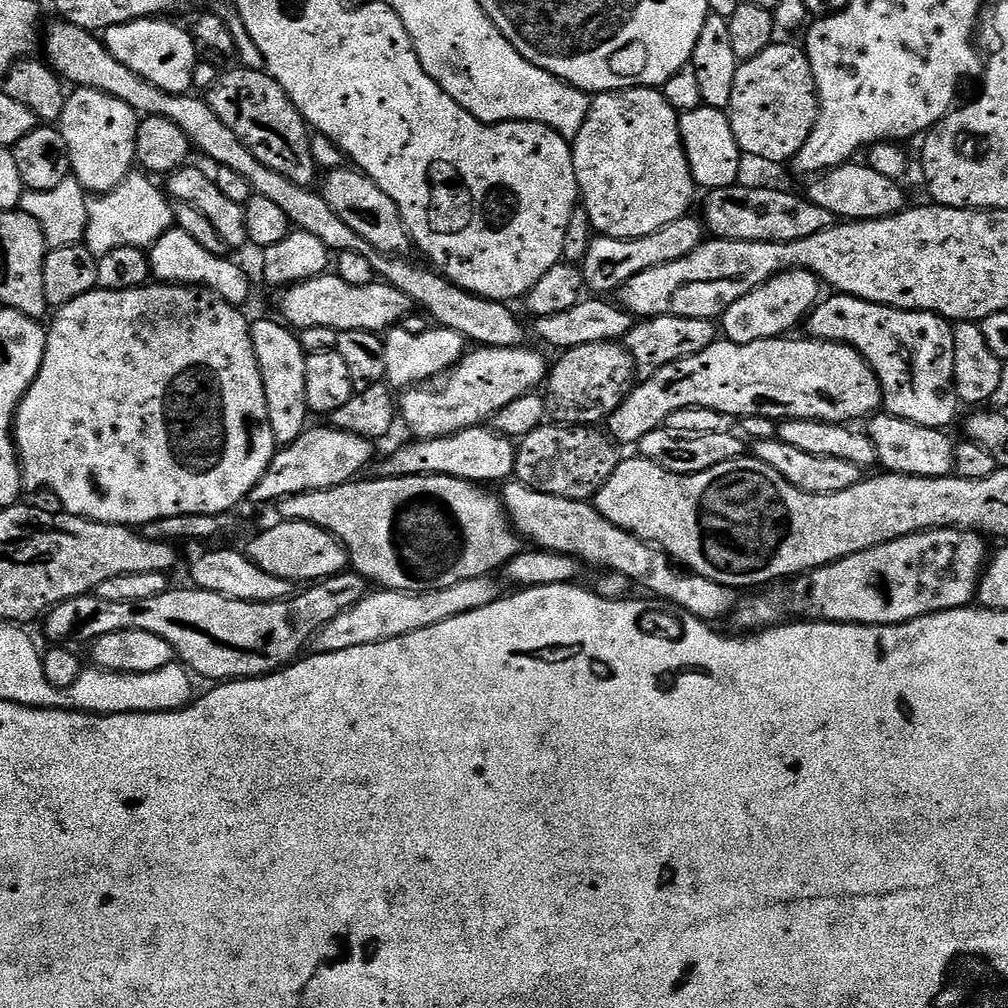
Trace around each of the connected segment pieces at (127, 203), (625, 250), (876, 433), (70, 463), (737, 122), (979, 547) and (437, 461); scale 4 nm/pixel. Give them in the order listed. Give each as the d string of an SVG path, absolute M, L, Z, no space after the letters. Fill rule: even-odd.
M144 174L127 176L114 190L96 194L88 201L88 229L84 243L97 258L119 248L151 249L174 226L174 208L169 197Z
M689 214L678 218L678 222L670 222L670 226L662 226L662 230L646 238L619 240L601 235L592 238L582 263L585 289L592 294L615 293L623 284L630 282L634 274L642 274L642 270L650 270L666 262L678 262L678 258L686 258L698 250L698 246L706 239L706 229L694 216Z
M887 414L873 415L866 431L874 442L879 467L884 467L881 469L885 473L895 474L901 478L917 476L927 480L953 475L956 444L948 437L947 431L918 426L914 422L906 422L902 418Z
M149 282L140 285L139 288L130 290L106 290L97 287L95 292L82 294L82 298L74 298L66 306L62 306L51 317L52 328L47 329L48 341L46 342L46 354L42 358L42 370L38 378L30 386L30 390L22 398L22 402L16 411L16 423L14 425L14 435L16 437L16 450L20 454L20 473L24 479L24 492L40 492L43 488L49 488L56 495L56 500L61 509L70 516L81 516L84 520L93 520L103 524L123 524L125 526L143 526L161 520L162 518L178 518L182 514L222 514L223 512L232 512L235 504L240 504L243 500L247 501L251 497L254 486L266 474L273 456L278 451L278 445L274 434L270 430L270 418L266 410L266 390L262 390L262 374L258 370L258 358L254 358L254 342L252 341L252 326L249 317L244 317L239 307L230 302L226 302L217 292L212 292L208 288L199 286L189 286L186 284L162 284L159 282Z
M773 42L754 58L743 61L734 74L734 94L730 94L730 106L726 110L728 121L732 124L734 138L745 157L757 156L760 160L773 160L780 164L791 161L799 154L806 138L816 125L816 116L820 113L820 103L816 97L816 83L808 53L803 47Z
M930 528L927 532L894 538L870 550L850 554L845 560L835 560L825 568L815 568L806 578L797 579L788 596L788 608L796 615L793 617L829 624L905 624L935 612L967 608L977 599L980 577L990 559L987 543L981 533L961 528Z
M488 426L467 428L433 440L413 439L411 443L402 445L393 456L385 458L379 472L381 477L449 476L472 484L492 486L488 484L499 485L516 471L516 444Z

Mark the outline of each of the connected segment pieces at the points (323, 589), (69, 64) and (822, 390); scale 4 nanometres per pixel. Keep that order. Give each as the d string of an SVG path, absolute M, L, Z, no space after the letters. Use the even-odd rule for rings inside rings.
M345 570L340 573L339 576L330 576L327 580L322 580L313 583L305 592L297 591L295 594L288 597L286 600L275 600L274 602L242 602L241 600L231 600L225 596L219 596L213 592L207 592L201 588L195 586L187 586L188 588L176 588L158 594L154 598L142 598L142 602L106 602L100 600L96 595L89 594L87 596L79 596L78 598L70 598L66 602L61 604L55 604L51 610L43 617L42 625L44 624L44 636L48 642L68 642L68 639L72 640L85 640L85 642L91 642L102 638L102 634L118 634L118 630L146 630L150 634L158 634L158 638L162 638L170 644L176 655L176 660L183 664L188 669L189 673L195 674L197 677L205 676L206 679L212 680L208 682L227 682L230 680L250 680L253 678L259 678L261 676L268 676L271 672L278 672L281 668L288 667L293 663L305 651L304 647L313 643L314 637L317 632L322 631L330 622L334 622L334 618L338 618L338 614L342 614L346 610L350 610L358 602L362 602L362 598L367 596L370 591L369 581L364 577L359 576L354 571Z
M56 18L56 21L48 28L48 33L42 36L43 59L49 68L60 77L61 81L67 82L76 88L89 88L98 90L102 94L110 94L118 98L118 102L126 102L141 117L157 116L166 118L186 134L189 145L193 149L197 148L200 156L214 158L222 166L227 166L230 170L235 170L237 174L242 174L246 182L250 182L253 193L262 198L270 198L270 202L275 202L286 214L286 218L292 223L293 229L314 234L322 246L328 248L329 253L339 254L349 252L358 254L370 262L373 273L383 283L394 286L394 290L402 290L406 298L412 300L413 305L421 313L427 314L439 327L449 328L457 331L464 336L465 340L476 346L485 348L518 348L525 345L526 332L511 308L502 300L487 300L481 296L476 296L472 292L462 290L456 284L441 276L439 272L431 267L410 264L403 257L388 256L385 252L374 250L370 242L358 238L334 210L324 201L323 195L312 188L303 188L296 182L290 182L278 170L270 170L270 166L262 166L254 154L214 114L214 110L208 105L207 99L200 100L196 94L181 94L179 92L167 92L134 74L128 66L122 66L114 54L105 46L103 39L97 33L89 32L88 29L70 24L63 18ZM69 80L69 81L68 81ZM436 319L436 320L435 320ZM474 342L474 343L473 343Z
M720 338L706 346L702 354L662 366L658 374L637 383L618 410L608 416L608 435L617 445L639 446L646 434L659 432L667 425L670 414L687 408L714 410L725 418L757 416L777 422L821 420L846 425L856 422L852 420L867 421L881 411L880 383L862 354L833 340L792 339L735 344Z

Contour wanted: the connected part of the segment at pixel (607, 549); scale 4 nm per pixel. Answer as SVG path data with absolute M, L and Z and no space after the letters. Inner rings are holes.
M519 482L505 483L503 488L502 507L508 513L516 535L525 541L533 540L537 549L566 554L575 560L581 560L585 566L594 564L598 568L604 568L600 570L624 576L633 585L641 584L642 587L649 588L653 597L671 602L677 609L694 614L699 620L717 622L723 616L724 619L731 617L738 603L737 589L710 582L710 578L695 574L676 577L677 569L663 548L639 540L634 534L606 522L595 503L554 498L554 494L542 494Z

